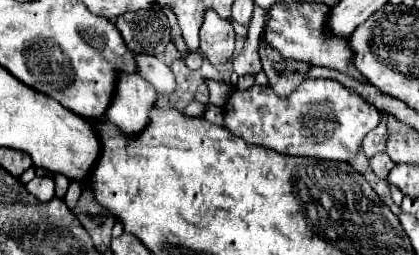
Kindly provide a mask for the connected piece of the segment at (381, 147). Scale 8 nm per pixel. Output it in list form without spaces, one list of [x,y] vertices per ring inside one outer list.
[[[384,112],[381,115],[381,124],[375,130],[371,130],[371,134],[365,136],[363,152],[369,158],[379,152],[385,152],[385,142],[387,142],[387,114]]]

